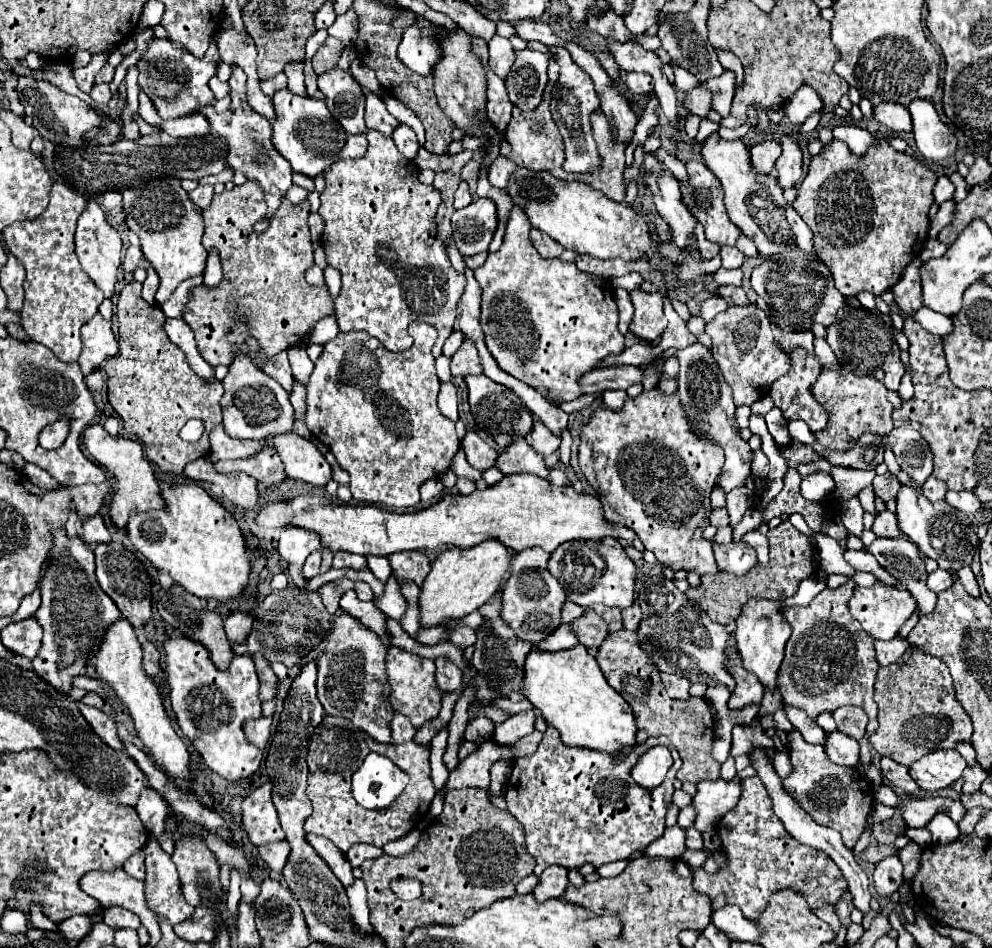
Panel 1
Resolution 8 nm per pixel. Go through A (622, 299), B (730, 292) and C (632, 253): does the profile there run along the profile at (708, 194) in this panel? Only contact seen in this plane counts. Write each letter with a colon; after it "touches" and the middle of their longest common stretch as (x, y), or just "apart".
A: apart
B: apart
C: apart

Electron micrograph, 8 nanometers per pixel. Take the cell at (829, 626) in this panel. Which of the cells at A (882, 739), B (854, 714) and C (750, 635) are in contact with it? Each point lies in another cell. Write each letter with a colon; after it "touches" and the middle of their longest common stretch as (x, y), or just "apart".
A: touches (873, 693)
B: touches (856, 706)
C: touches (790, 630)

